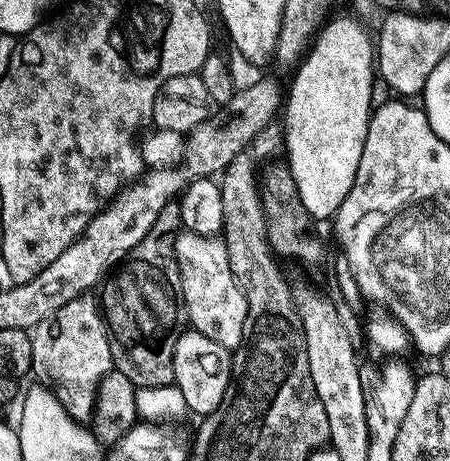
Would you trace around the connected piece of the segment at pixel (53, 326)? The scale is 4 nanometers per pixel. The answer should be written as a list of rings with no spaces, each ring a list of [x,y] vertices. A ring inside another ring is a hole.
[[[92,295],[74,298],[72,302],[58,308],[53,316],[42,319],[31,330],[30,336],[32,338],[32,373],[40,376],[45,381],[41,381],[45,386],[60,392],[60,403],[67,409],[69,417],[80,419],[83,413],[84,416],[91,414],[96,408],[96,392],[100,390],[100,384],[114,369],[112,348],[108,342],[108,326],[104,323],[97,298]]]

